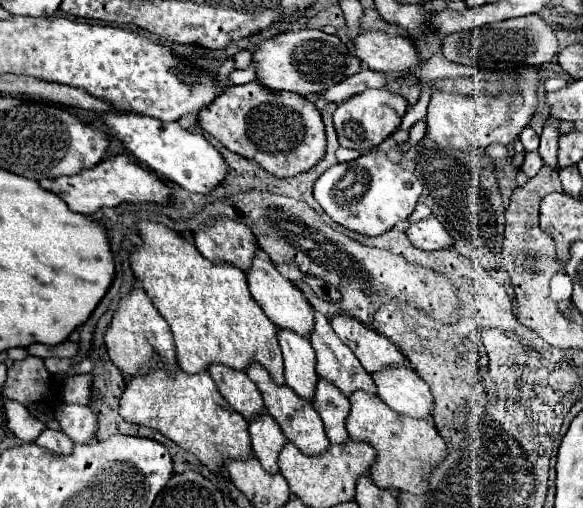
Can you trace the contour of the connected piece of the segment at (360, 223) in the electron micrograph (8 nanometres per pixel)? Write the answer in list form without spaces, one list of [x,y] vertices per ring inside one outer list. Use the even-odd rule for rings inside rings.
[[[384,146],[366,152],[364,156],[336,164],[328,168],[314,184],[314,198],[322,210],[340,226],[364,236],[380,236],[396,222],[406,220],[418,196],[422,194],[422,182],[400,164],[392,164]]]

